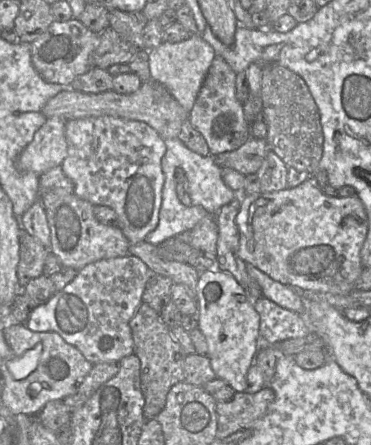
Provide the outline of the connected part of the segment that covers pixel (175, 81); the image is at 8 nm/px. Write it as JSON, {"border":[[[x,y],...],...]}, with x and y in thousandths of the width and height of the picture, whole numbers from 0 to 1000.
{"border":[[[520,76],[491,94],[437,94],[426,106],[402,112],[399,124],[407,178],[442,191],[485,236],[512,254],[582,126],[574,106],[547,88],[544,79]]]}

